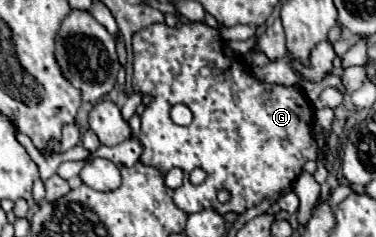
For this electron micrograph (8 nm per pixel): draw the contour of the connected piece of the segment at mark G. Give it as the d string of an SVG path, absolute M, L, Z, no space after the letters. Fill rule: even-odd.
M194 22L182 28L168 28L166 24L152 24L142 32L134 34L134 90L152 94L156 100L146 106L142 114L140 140L144 144L142 164L154 166L160 172L168 172L178 166L184 170L184 184L174 192L174 202L188 214L200 212L202 208L214 208L220 214L238 212L258 206L264 198L278 198L292 188L292 182L304 168L306 160L316 160L318 148L312 140L310 128L314 122L312 102L302 94L298 86L264 84L250 74L248 66L238 58L224 56L224 44L220 34L208 24ZM176 104L186 104L194 120L190 126L178 126L170 118L170 110ZM194 168L206 170L208 178L204 184L190 184L188 176ZM218 190L230 190L232 198L228 204L216 200Z

